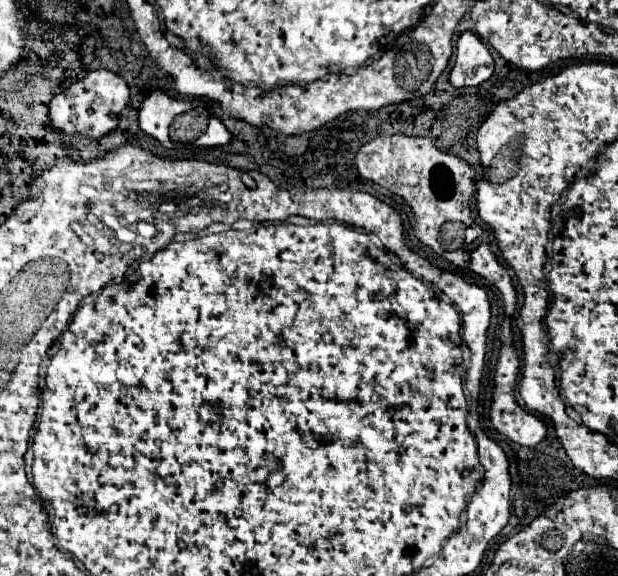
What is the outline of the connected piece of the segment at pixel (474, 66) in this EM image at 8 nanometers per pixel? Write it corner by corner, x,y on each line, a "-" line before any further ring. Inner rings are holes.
466,30
458,36
456,42
456,62
450,70
450,84
454,88
462,86
478,86
494,74
494,60
480,42
480,38

